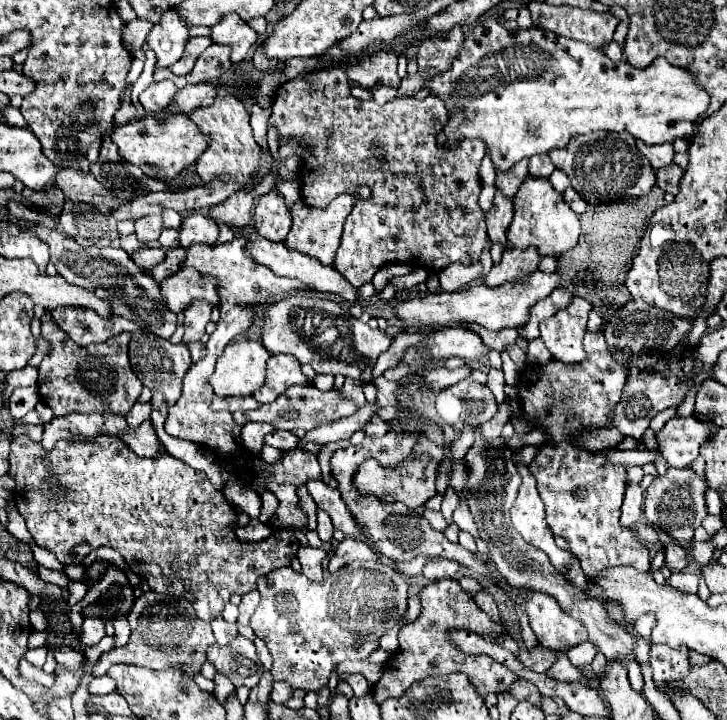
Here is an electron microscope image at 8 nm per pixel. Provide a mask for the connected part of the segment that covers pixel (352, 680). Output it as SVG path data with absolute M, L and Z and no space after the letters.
M345 674L341 680L351 686L351 690L355 692L355 696L365 696L367 690L369 690L369 682L361 674Z

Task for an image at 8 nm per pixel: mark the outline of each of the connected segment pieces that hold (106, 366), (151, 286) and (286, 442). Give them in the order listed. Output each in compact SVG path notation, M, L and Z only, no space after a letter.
M41 322L41 336L49 342L49 352L39 364L37 388L41 400L53 410L55 416L69 412L113 412L127 416L131 406L141 394L141 382L131 370L127 346L131 340L129 332L123 332L99 346L75 346L55 322Z
M35 226L33 230L39 236L39 240L49 244L51 262L67 282L83 286L87 290L89 290L89 284L95 284L95 296L109 302L113 316L129 318L141 330L153 332L161 338L173 336L173 332L177 328L177 316L171 310L167 310L167 304L163 302L163 298L159 294L159 284L151 276L143 274L137 268L137 264L129 258L127 252L123 252L121 248L111 248L111 246L83 248L67 234L59 232L59 230L49 230L45 226Z
M275 430L273 434L267 434L265 436L265 444L273 446L273 448L279 448L279 450L293 450L299 446L299 438L293 434L293 432L287 432L287 430Z

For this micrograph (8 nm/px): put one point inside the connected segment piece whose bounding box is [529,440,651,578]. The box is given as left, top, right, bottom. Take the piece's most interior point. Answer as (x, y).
(582, 491)

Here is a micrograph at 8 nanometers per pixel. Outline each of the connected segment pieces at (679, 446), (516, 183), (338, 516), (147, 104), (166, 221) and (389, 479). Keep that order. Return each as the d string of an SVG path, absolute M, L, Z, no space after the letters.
M671 418L663 430L655 432L659 452L673 468L687 468L699 456L699 448L709 442L711 430L697 418Z
M521 160L515 168L507 170L507 172L497 172L497 190L501 190L503 196L507 198L513 198L519 190L519 186L523 184L523 180L527 178L527 160Z
M312 480L306 486L317 506L333 518L335 528L343 530L349 538L359 538L363 534L359 526L355 526L355 518L351 518L339 490L331 490L327 484L319 480Z
M165 80L165 82L153 82L153 84L139 96L139 100L141 100L145 112L147 112L147 114L153 114L153 112L163 110L163 108L171 102L173 94L175 94L175 88L171 88L171 82L169 82L169 80Z
M165 209L163 210L161 216L164 228L179 229L182 219L178 212L171 209Z
M425 454L413 456L411 462L403 462L395 470L381 468L373 458L369 458L355 470L355 488L359 494L373 494L383 502L403 502L407 508L419 508L431 496L435 496L435 470L437 462Z

